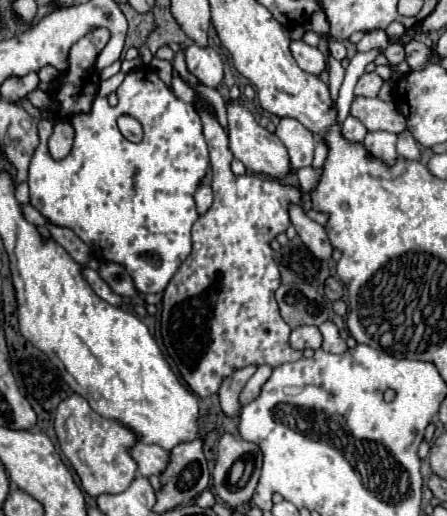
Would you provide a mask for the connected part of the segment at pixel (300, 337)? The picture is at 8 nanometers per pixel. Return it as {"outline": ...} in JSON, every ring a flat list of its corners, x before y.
{"outline":[[300,326,290,334,290,346,296,350,318,350,322,346,322,334,316,326]]}

